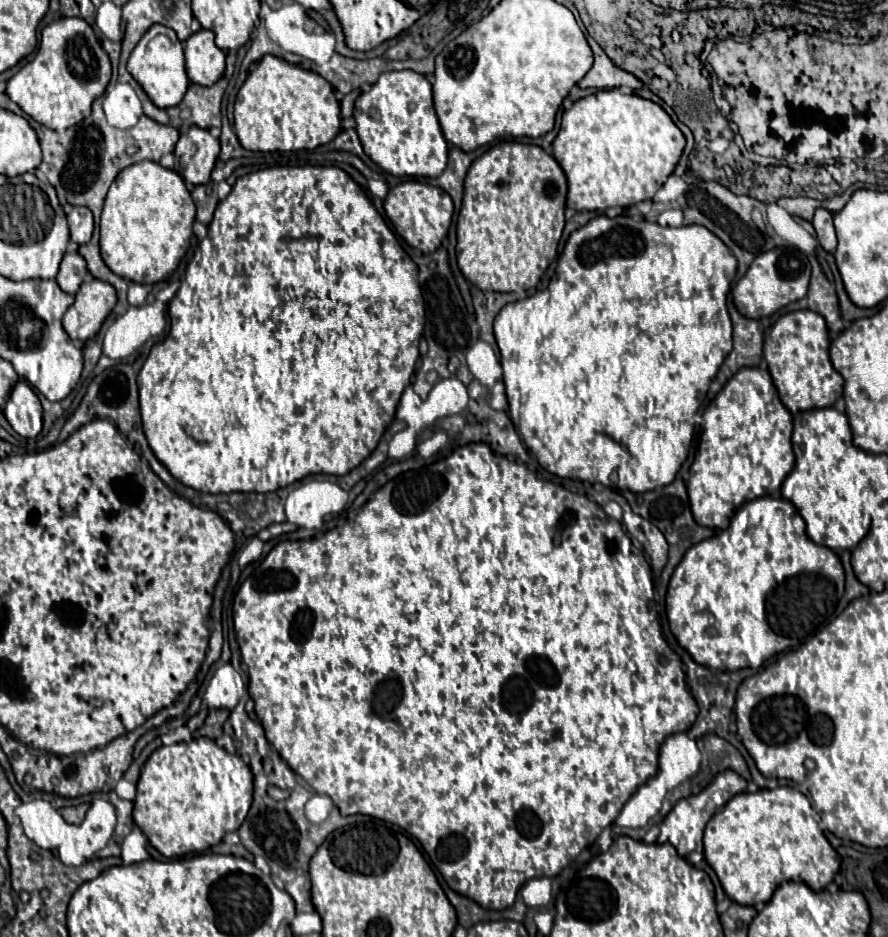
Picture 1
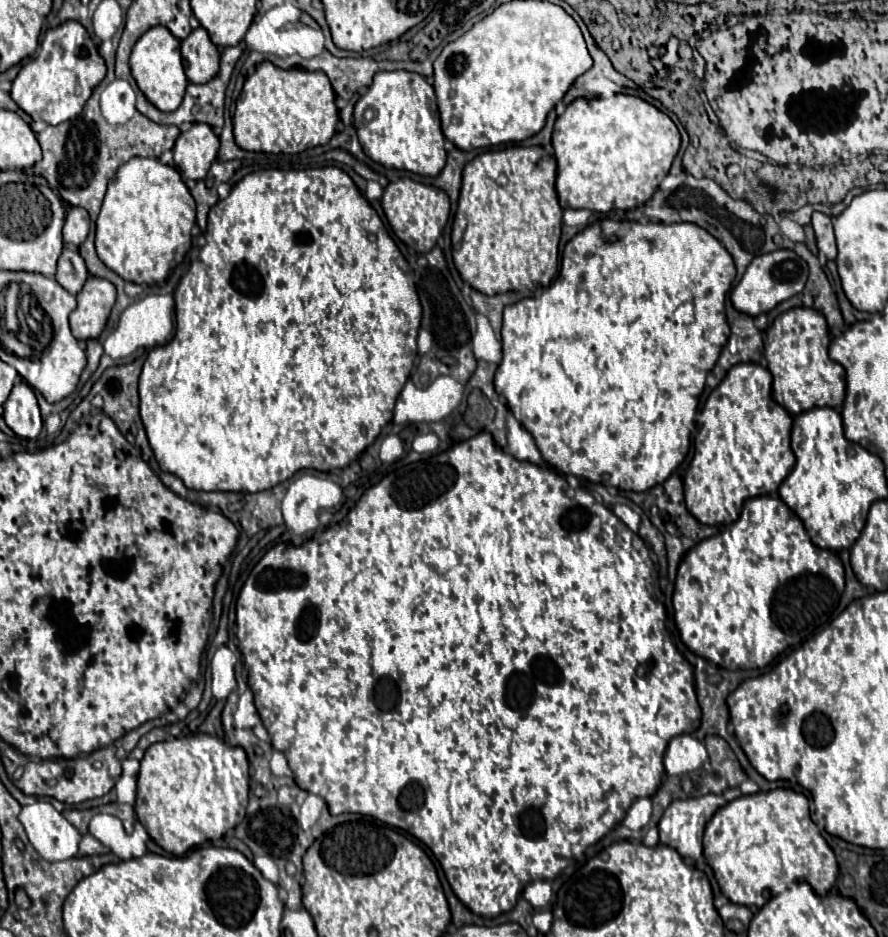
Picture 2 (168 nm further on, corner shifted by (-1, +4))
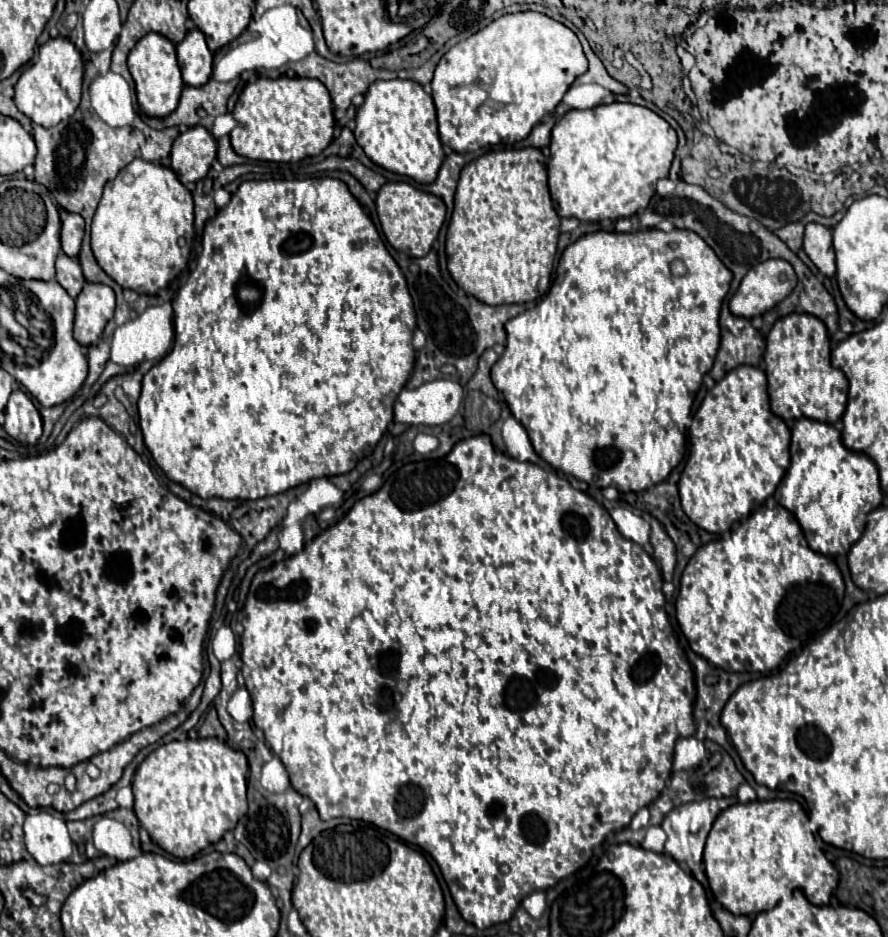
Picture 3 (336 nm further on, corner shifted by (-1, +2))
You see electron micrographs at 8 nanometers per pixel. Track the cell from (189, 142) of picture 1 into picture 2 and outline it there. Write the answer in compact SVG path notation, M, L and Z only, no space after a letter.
M193 124L187 132L175 140L175 168L191 180L207 176L209 166L215 162L219 150L219 138L209 124Z

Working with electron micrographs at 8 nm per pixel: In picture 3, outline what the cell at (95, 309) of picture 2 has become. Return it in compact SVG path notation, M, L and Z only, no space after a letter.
M87 282L75 302L75 340L81 346L91 346L101 338L105 324L113 318L115 292L109 286Z

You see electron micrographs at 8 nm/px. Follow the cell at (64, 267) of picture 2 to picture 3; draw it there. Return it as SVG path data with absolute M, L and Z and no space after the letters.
M59 254L59 258L57 258L57 282L67 290L67 294L71 298L77 298L77 294L81 292L81 288L85 284L83 270L81 270L79 262L69 258L67 254Z

